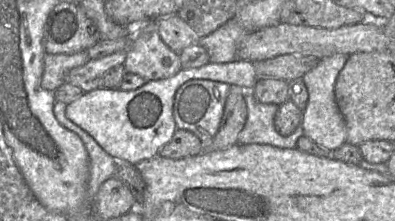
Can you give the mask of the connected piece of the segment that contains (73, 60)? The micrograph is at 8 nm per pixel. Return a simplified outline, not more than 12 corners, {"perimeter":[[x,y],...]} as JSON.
{"perimeter":[[86,51],[45,54],[43,89],[53,92],[67,72],[89,61]]}

